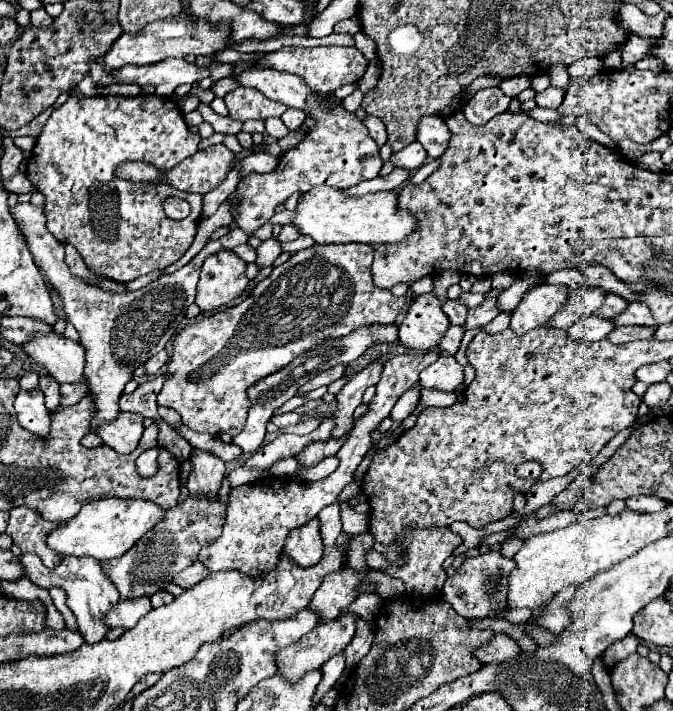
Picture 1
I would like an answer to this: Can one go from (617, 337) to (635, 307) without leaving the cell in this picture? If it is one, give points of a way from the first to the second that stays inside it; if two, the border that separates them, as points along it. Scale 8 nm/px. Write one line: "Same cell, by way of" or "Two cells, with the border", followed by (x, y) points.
Two cells, with the border (615, 327), (623, 325), (656, 327)

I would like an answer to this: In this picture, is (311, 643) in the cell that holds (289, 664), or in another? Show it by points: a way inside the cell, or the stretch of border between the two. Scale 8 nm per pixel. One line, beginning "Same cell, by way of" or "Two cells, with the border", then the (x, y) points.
Same cell, by way of (292, 651)

